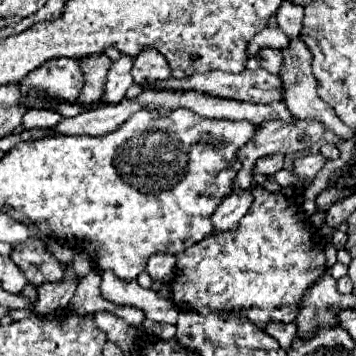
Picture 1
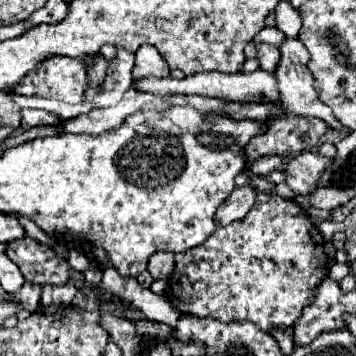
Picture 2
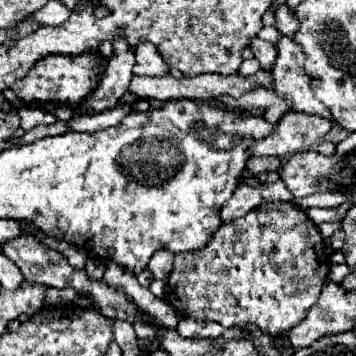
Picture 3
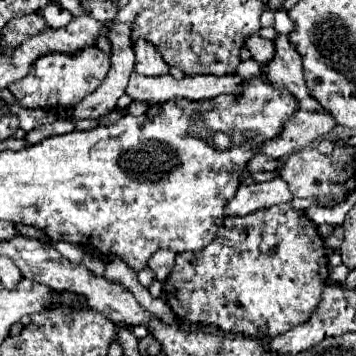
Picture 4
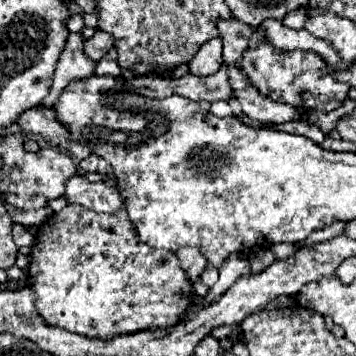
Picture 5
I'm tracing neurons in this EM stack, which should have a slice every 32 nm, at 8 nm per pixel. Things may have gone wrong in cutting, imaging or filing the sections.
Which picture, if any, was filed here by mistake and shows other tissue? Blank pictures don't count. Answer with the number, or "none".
none

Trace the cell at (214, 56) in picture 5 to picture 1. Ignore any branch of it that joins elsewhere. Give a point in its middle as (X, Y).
(150, 65)

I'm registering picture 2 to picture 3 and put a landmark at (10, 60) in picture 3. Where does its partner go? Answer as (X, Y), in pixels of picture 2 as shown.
(10, 60)

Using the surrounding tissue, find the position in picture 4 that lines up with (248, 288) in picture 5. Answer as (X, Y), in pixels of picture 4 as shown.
(107, 288)

